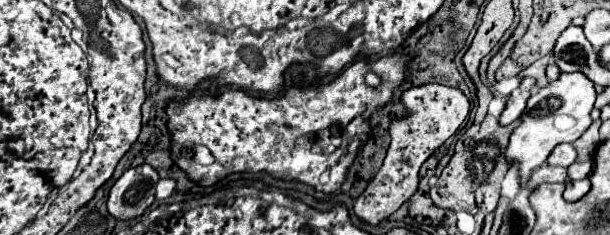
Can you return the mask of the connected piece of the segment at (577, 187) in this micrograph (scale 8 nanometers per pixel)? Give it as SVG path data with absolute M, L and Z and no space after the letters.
M588 179L568 181L568 183L566 183L566 191L564 191L564 199L566 199L566 201L578 201L578 199L582 199L588 191L590 191L590 181L588 181Z

